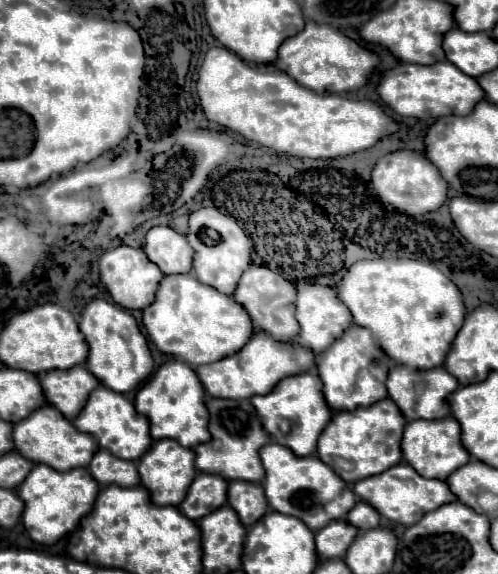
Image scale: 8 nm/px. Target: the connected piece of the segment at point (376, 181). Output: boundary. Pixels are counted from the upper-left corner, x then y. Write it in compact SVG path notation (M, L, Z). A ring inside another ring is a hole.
M395 151L383 155L371 169L371 187L381 201L389 203L401 213L423 215L439 209L447 199L447 183L439 175L437 167L427 161L425 155L413 151Z

